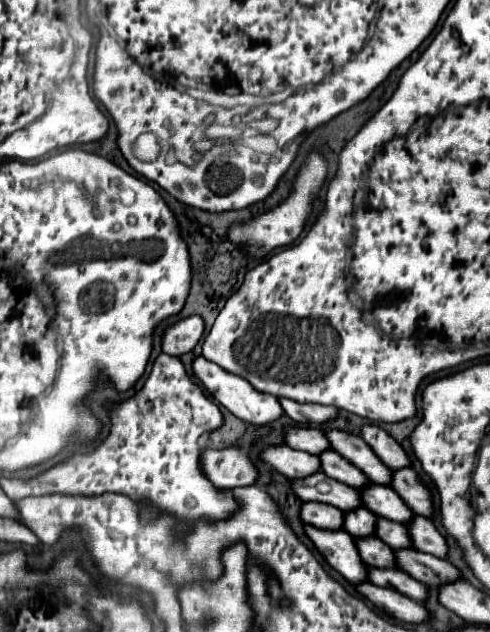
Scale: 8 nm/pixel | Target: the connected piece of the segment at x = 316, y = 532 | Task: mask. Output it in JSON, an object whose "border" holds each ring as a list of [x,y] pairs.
{"border":[[[310,525],[304,527],[306,535],[314,541],[316,549],[324,555],[324,559],[342,573],[352,585],[360,585],[368,581],[366,563],[358,557],[358,549],[354,549],[354,539],[346,531],[322,531]]]}

